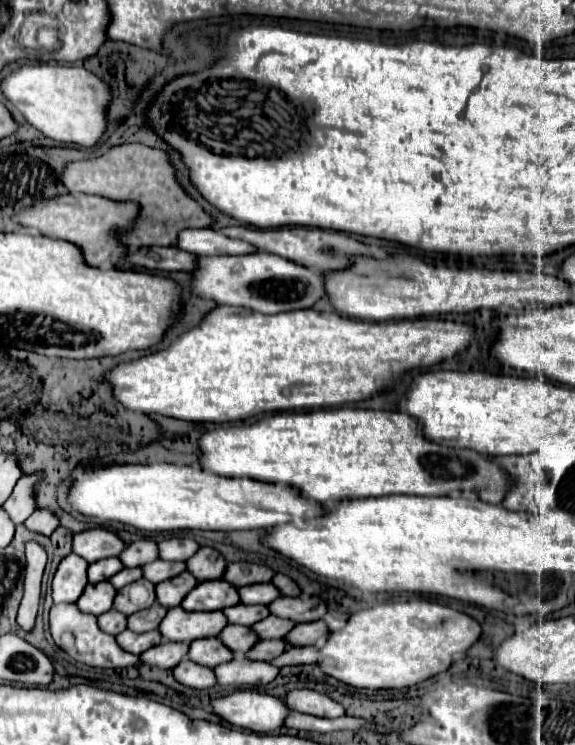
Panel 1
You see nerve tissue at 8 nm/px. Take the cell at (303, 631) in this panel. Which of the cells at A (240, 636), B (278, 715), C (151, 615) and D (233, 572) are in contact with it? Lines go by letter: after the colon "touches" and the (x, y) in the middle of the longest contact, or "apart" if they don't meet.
A: apart
B: apart
C: apart
D: apart

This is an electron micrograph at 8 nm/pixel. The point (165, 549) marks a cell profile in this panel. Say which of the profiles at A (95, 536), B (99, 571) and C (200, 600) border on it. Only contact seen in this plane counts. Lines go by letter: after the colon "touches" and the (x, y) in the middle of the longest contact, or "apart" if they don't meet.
A: apart
B: apart
C: apart

